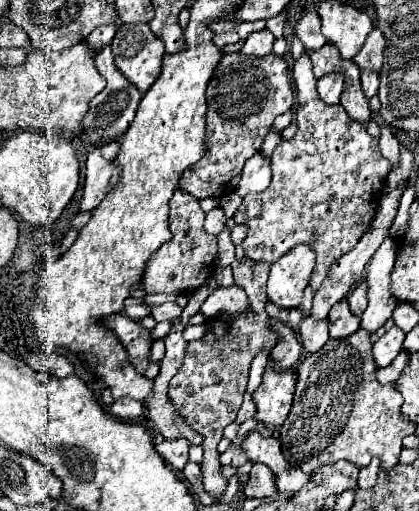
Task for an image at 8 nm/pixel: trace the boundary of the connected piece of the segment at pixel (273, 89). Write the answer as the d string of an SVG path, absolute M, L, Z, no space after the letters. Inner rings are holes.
M228 53L216 65L206 91L206 155L186 169L178 187L196 199L222 197L232 193L240 181L242 167L248 157L260 153L272 121L290 111L294 105L294 91L290 85L290 71L284 55L248 57L244 53Z

